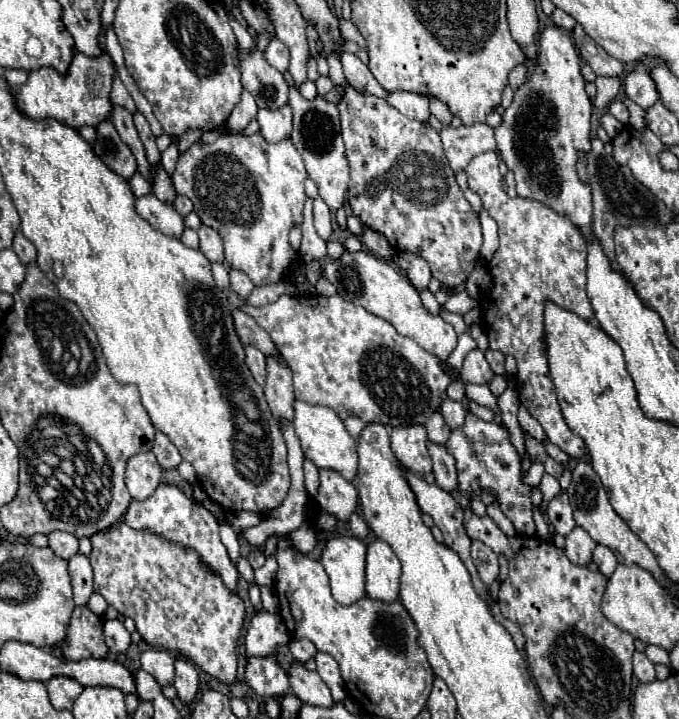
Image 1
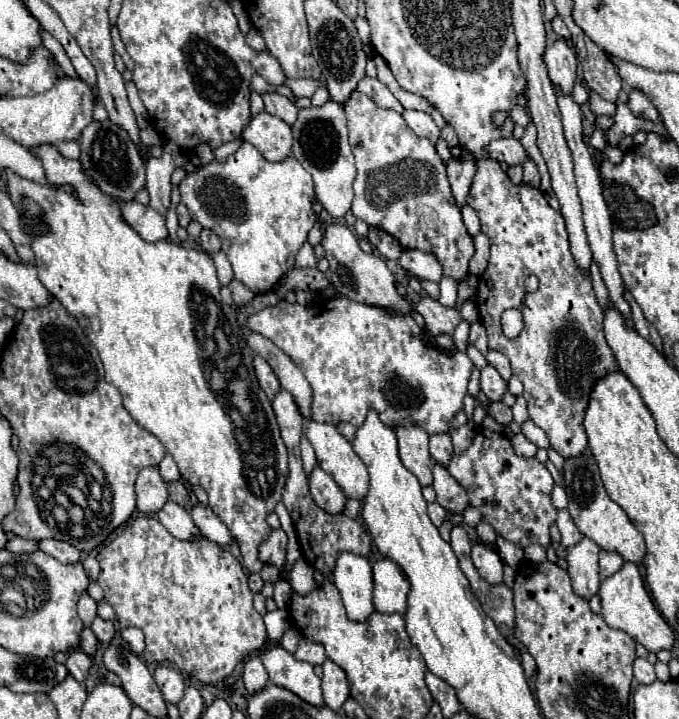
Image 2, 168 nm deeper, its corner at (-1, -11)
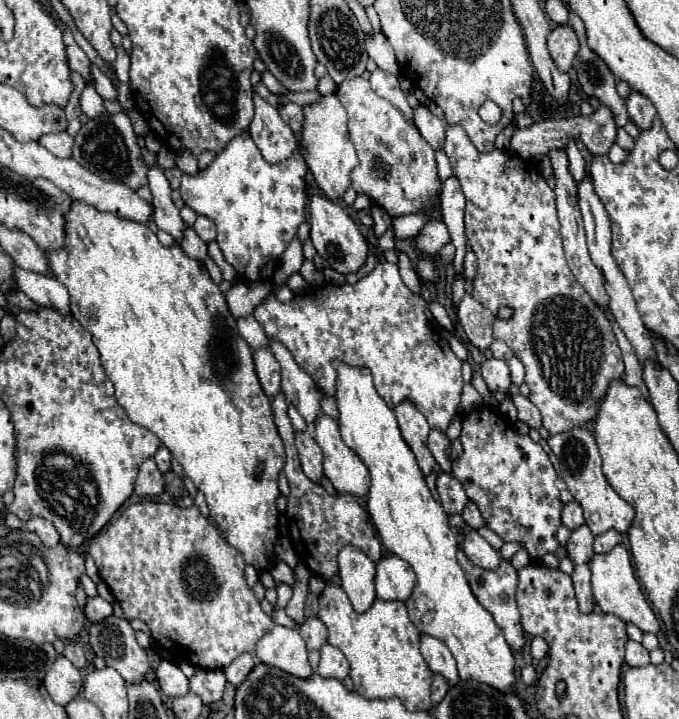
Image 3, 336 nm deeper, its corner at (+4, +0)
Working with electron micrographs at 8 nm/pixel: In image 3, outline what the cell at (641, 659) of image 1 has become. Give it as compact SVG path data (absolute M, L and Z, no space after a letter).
M635 641L627 643L627 647L625 647L625 661L631 667L643 667L643 665L651 663L649 661L649 651L641 643L635 643Z

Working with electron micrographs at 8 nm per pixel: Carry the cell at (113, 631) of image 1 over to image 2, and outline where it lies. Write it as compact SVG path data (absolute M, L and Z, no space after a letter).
M96 616L96 620L92 622L92 632L96 634L96 638L104 644L108 644L114 636L114 624L110 620L102 620L100 616Z

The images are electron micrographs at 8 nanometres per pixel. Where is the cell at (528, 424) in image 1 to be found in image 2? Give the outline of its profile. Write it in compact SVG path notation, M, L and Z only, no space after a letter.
M518 396L516 398L516 404L512 406L512 412L514 412L514 420L518 424L524 424L528 420L528 408L526 408L526 400L524 396Z

